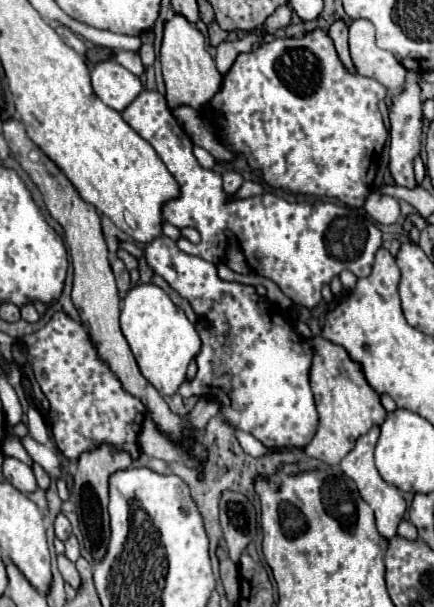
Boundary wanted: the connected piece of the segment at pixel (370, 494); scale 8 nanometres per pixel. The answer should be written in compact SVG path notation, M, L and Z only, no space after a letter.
M378 425L372 427L366 435L362 435L362 437L356 441L354 449L342 459L340 469L342 469L344 475L352 477L352 481L358 485L360 497L372 507L372 511L374 511L374 515L376 515L378 533L380 533L382 537L388 537L388 539L390 539L390 537L396 535L396 527L398 527L398 523L402 521L402 517L404 517L404 513L406 513L406 501L404 501L400 489L396 489L394 485L386 483L386 481L380 477L380 473L378 473L378 469L376 469L376 465L374 465L374 443L378 441L378 435L380 435L380 427L378 427Z

